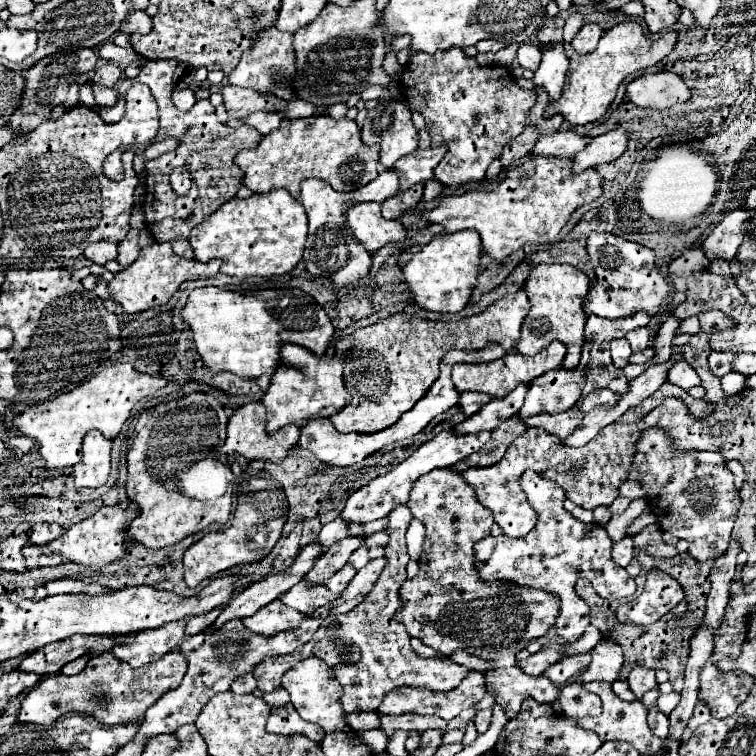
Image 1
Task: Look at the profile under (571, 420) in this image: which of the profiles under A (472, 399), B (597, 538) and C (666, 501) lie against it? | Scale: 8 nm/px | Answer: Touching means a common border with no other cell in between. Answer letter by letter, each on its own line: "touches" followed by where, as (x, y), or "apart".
A: apart
B: apart
C: apart

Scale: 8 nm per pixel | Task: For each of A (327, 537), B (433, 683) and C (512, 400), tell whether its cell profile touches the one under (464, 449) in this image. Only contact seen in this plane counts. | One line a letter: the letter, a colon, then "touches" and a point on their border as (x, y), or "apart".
A: touches (345, 518)
B: touches (395, 508)
C: touches (470, 433)

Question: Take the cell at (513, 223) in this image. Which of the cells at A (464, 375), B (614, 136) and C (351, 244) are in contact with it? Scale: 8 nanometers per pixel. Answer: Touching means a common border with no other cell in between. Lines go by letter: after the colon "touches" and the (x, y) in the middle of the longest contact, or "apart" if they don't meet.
A: apart
B: touches (579, 172)
C: apart

